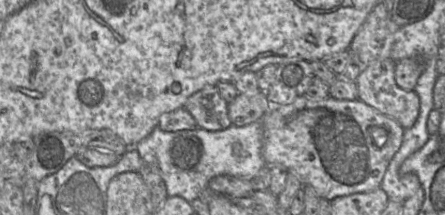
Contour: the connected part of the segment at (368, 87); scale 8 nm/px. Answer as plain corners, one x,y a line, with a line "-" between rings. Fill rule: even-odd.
386,58
374,61
363,69
355,81
358,100
408,129
418,119
420,99
414,91
406,91
397,85
395,64
396,61

